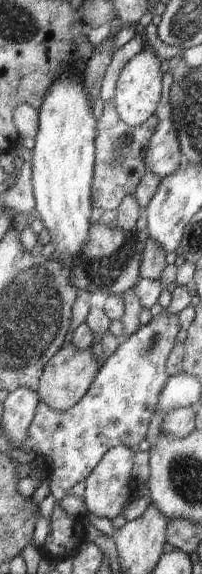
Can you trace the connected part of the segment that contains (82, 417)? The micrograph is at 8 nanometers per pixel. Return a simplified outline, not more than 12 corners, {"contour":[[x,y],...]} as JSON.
{"contour":[[164,309],[121,340],[65,412],[42,400],[24,451],[57,501],[138,447],[180,333]]}

